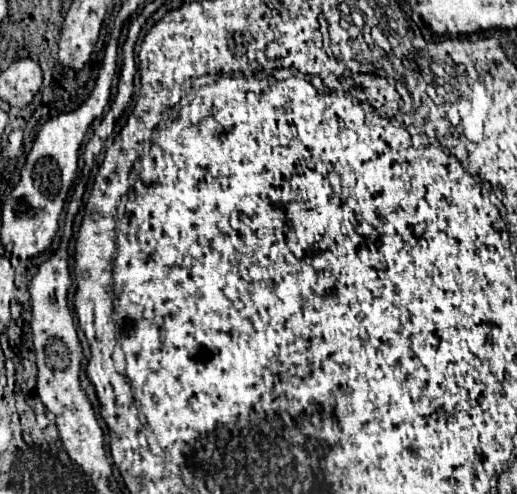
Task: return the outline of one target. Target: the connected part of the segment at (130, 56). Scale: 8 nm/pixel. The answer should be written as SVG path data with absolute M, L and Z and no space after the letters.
M137 16L133 22L131 22L131 28L129 28L129 34L127 34L127 40L123 44L123 66L121 66L121 74L125 76L135 76L135 42L137 42L137 36L139 36L139 30L141 26L145 24L145 16Z

